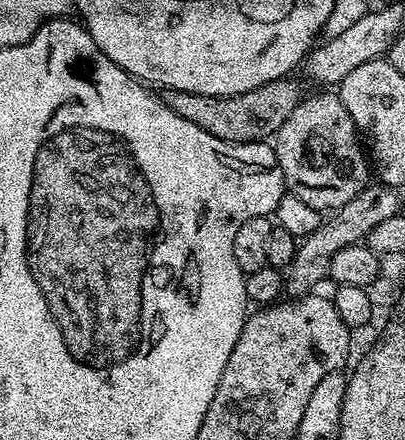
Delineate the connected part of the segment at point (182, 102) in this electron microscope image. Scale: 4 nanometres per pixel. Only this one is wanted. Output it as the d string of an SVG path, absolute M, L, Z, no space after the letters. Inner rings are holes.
M284 76L279 81L264 83L252 91L244 91L231 97L162 89L160 98L172 111L176 111L176 115L180 115L180 119L196 123L200 131L208 131L208 135L216 135L216 139L224 139L228 143L269 142L280 131L284 119L288 119L288 115L292 115L292 111L296 111L298 104L303 101L304 91L290 80L294 79Z

